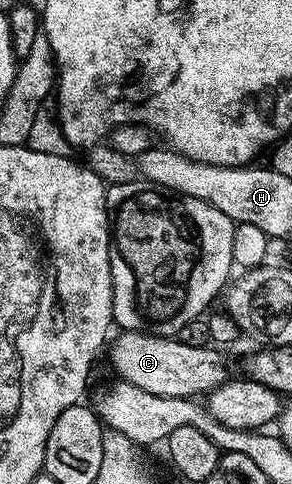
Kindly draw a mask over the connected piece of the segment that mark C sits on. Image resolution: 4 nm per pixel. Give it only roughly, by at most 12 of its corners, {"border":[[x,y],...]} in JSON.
{"border":[[129,329],[114,341],[120,381],[176,398],[230,377],[220,349]]}

